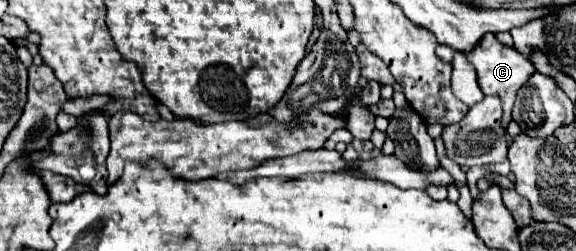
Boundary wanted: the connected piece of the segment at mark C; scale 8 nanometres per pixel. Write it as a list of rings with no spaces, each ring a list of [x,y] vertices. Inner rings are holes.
[[[493,34],[483,36],[483,40],[475,46],[475,50],[471,50],[471,54],[467,54],[467,60],[477,70],[479,86],[481,86],[483,94],[501,98],[501,102],[503,102],[503,128],[507,128],[507,124],[511,122],[511,108],[517,98],[517,92],[535,74],[535,66],[531,64],[531,60],[527,56],[519,54],[515,48],[499,44]]]

